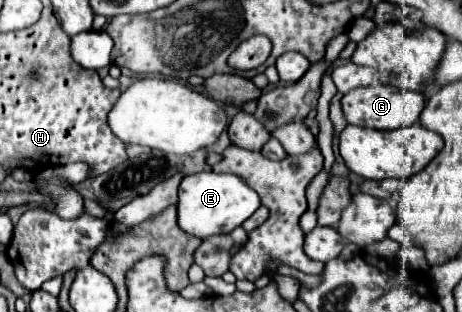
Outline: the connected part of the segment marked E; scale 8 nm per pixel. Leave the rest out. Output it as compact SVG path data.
M195 173L185 175L179 185L179 203L177 203L177 221L179 227L199 239L229 233L235 227L239 227L245 219L249 219L257 209L261 201L259 195L239 177L227 175L227 173Z

